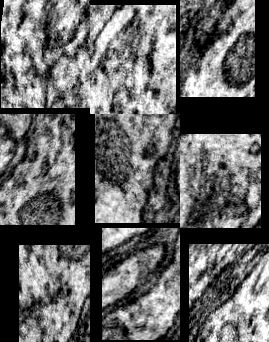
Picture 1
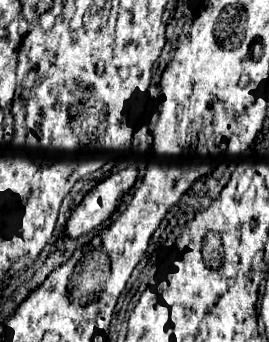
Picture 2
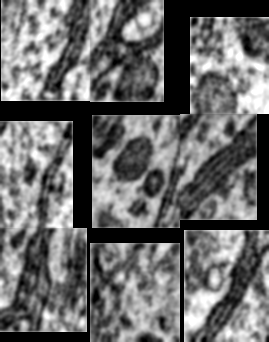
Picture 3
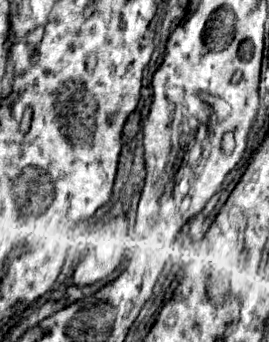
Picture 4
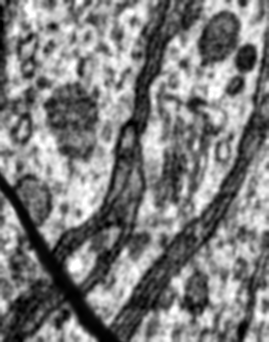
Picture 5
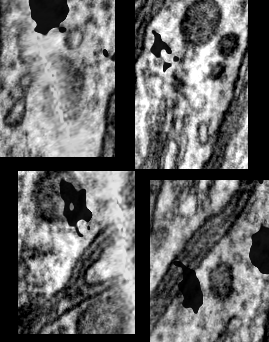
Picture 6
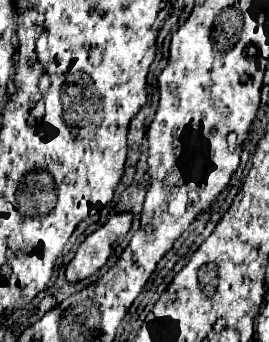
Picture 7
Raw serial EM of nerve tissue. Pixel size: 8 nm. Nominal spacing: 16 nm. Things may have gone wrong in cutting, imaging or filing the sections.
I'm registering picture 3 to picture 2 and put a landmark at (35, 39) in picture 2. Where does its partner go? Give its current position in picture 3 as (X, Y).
(108, 294)

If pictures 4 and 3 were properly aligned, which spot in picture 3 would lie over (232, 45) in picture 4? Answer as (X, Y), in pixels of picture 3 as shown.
(142, 175)

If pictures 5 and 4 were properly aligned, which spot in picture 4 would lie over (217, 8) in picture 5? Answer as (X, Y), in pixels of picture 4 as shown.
(216, 0)

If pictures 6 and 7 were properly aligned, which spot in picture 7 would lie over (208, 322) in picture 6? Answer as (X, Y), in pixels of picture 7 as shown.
(195, 322)

